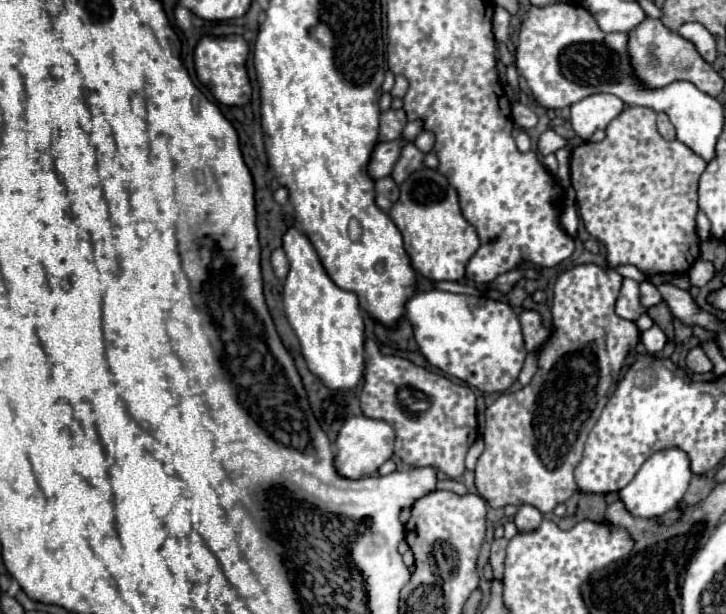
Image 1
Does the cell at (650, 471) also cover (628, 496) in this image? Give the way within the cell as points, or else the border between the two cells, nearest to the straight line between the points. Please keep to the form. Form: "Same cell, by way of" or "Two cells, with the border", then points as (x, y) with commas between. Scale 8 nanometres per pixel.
Same cell, by way of (638, 483)

